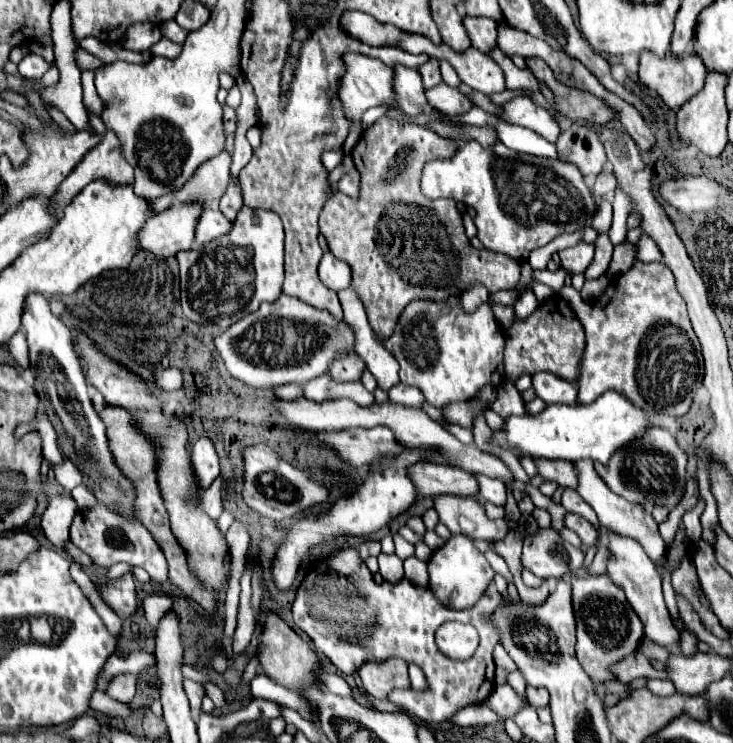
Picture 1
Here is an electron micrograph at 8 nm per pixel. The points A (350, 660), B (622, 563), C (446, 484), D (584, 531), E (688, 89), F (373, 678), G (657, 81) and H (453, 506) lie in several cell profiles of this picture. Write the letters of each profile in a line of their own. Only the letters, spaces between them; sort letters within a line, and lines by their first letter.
A
B
C
D
E G
F
H

